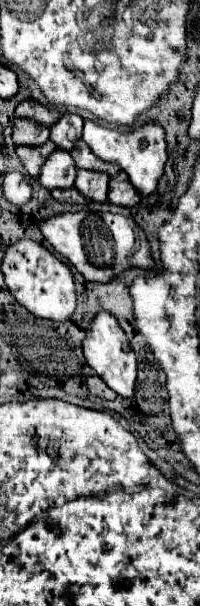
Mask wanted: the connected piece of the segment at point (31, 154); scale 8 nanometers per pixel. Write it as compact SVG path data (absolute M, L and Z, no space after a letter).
M52 141L44 143L42 147L16 147L16 155L20 157L22 165L26 167L28 175L30 175L32 179L36 179L36 177L40 175L42 165L46 163L46 159L48 159L54 151L56 151L56 147L54 147Z

